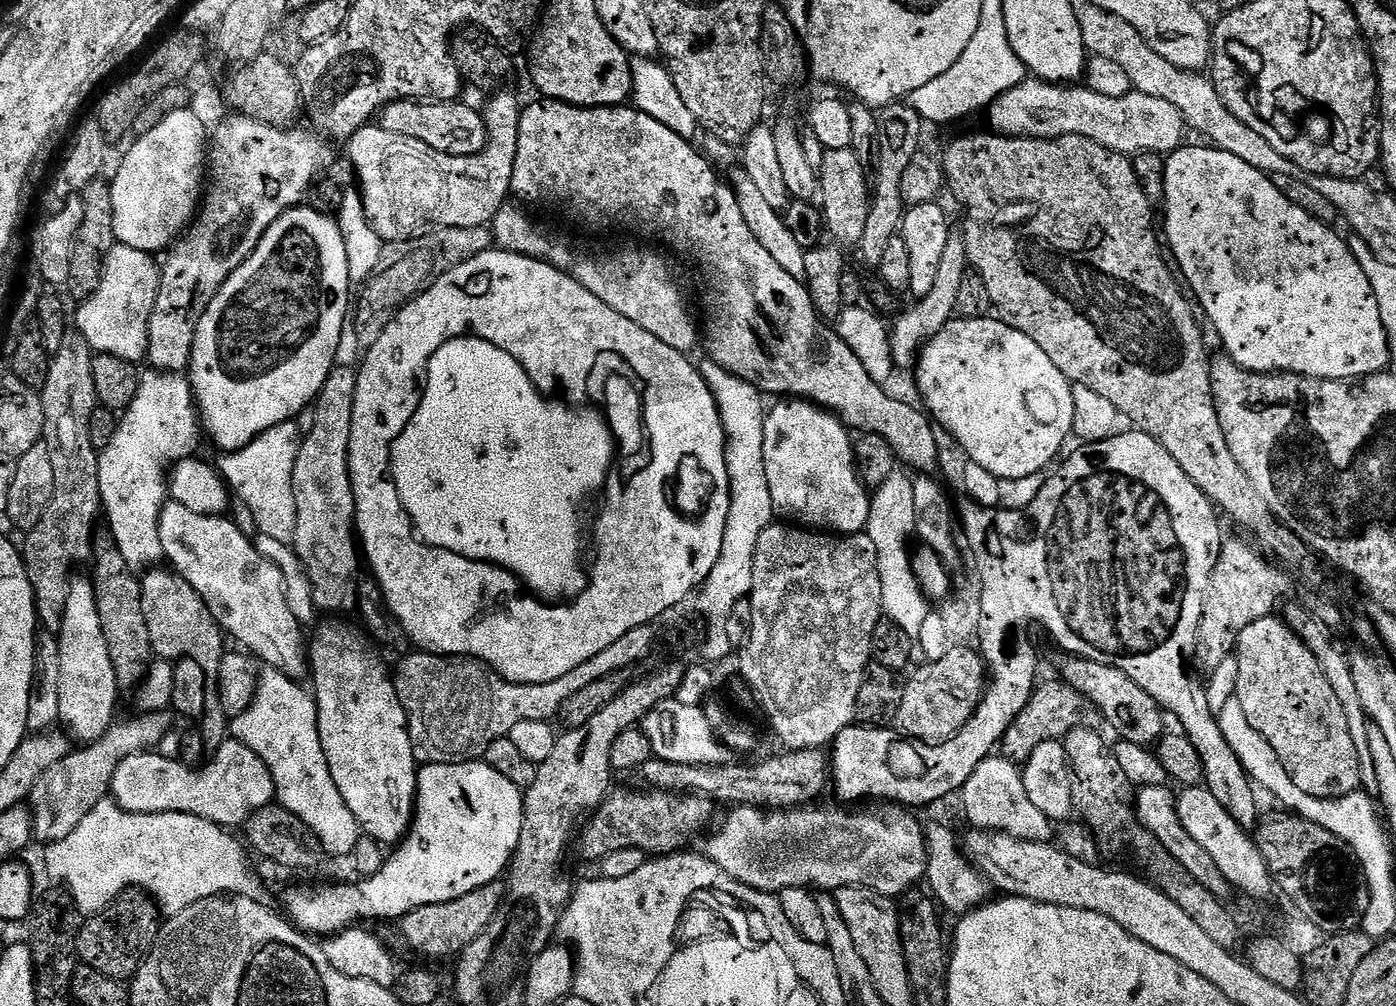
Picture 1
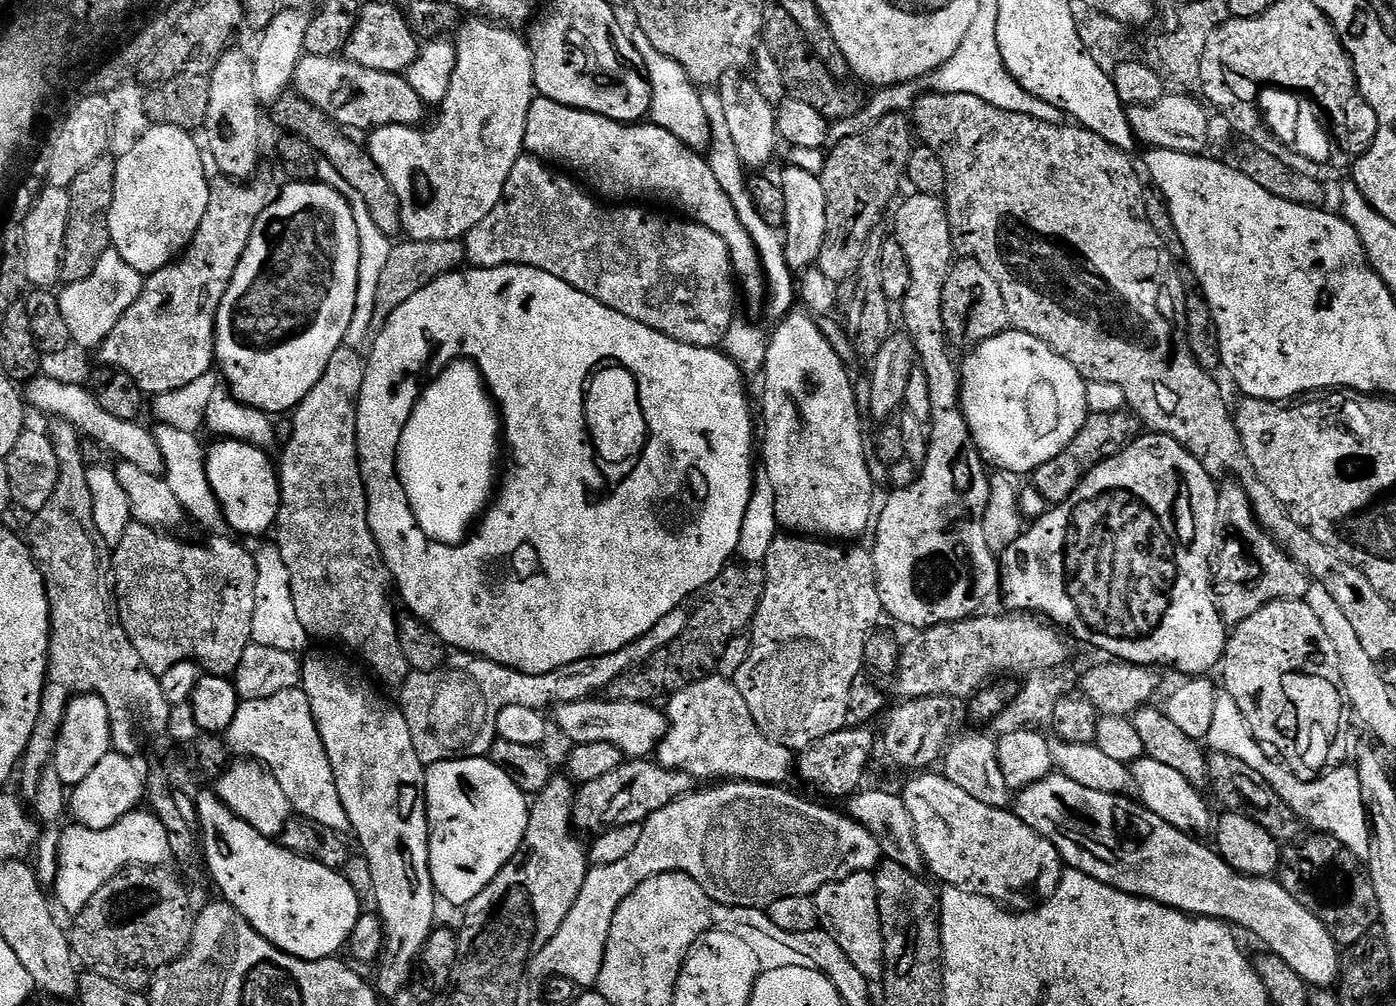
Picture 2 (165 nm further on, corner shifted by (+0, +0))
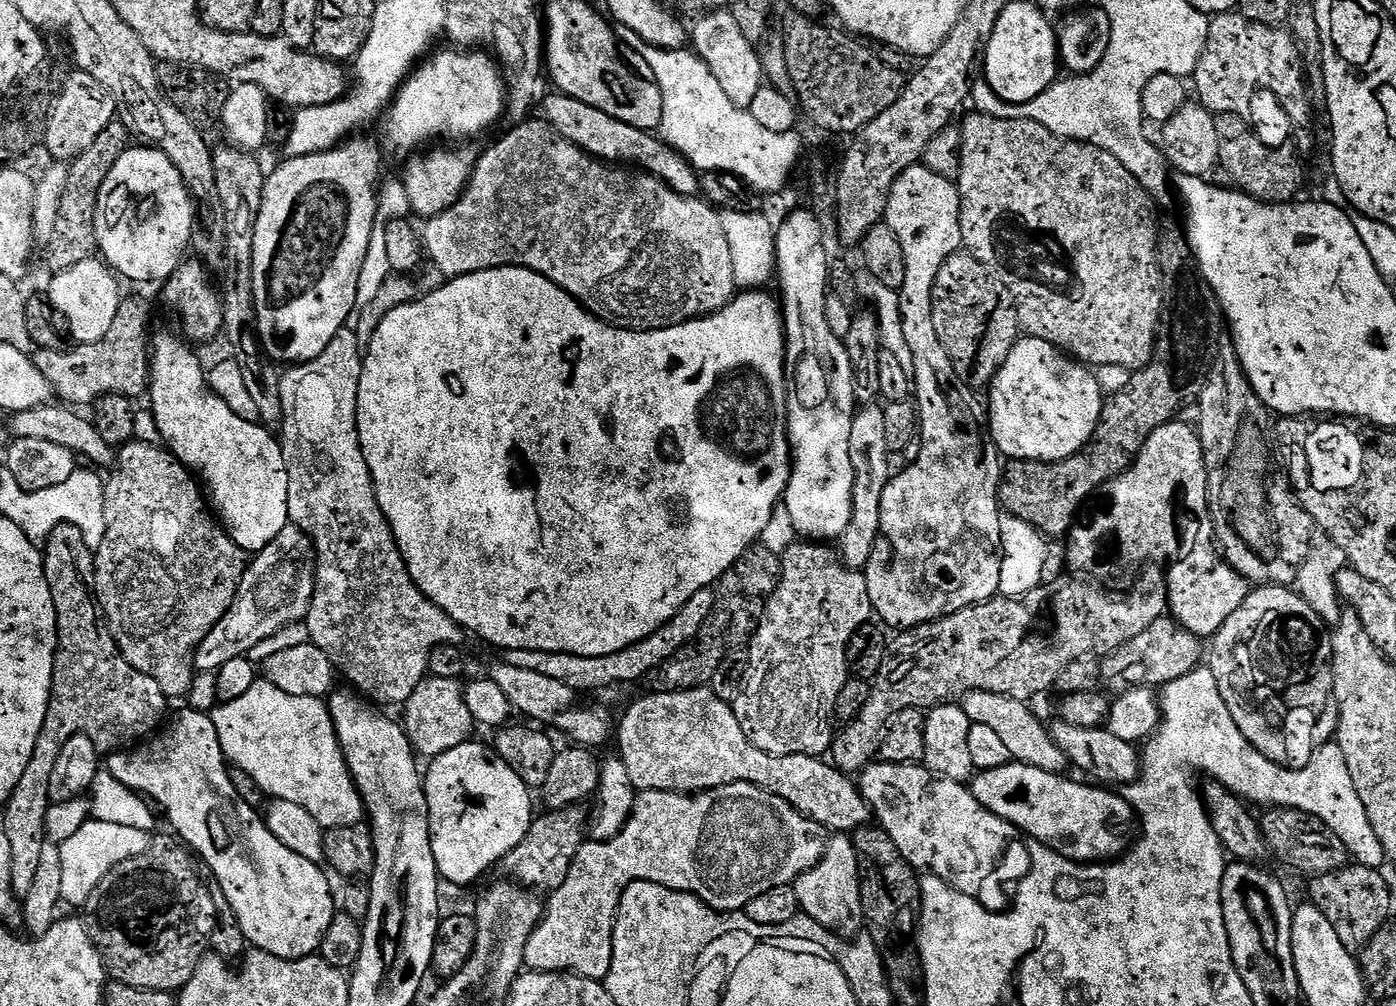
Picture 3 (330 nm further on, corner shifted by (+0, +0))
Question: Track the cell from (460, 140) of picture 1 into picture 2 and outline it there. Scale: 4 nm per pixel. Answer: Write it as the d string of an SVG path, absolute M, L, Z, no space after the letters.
M343 55L301 56L296 66L294 92L318 110L322 110L324 116L341 128L357 128L364 132L363 134L391 124L414 128L423 125L426 120L426 103L403 75L382 70L366 70L366 66L358 66Z

